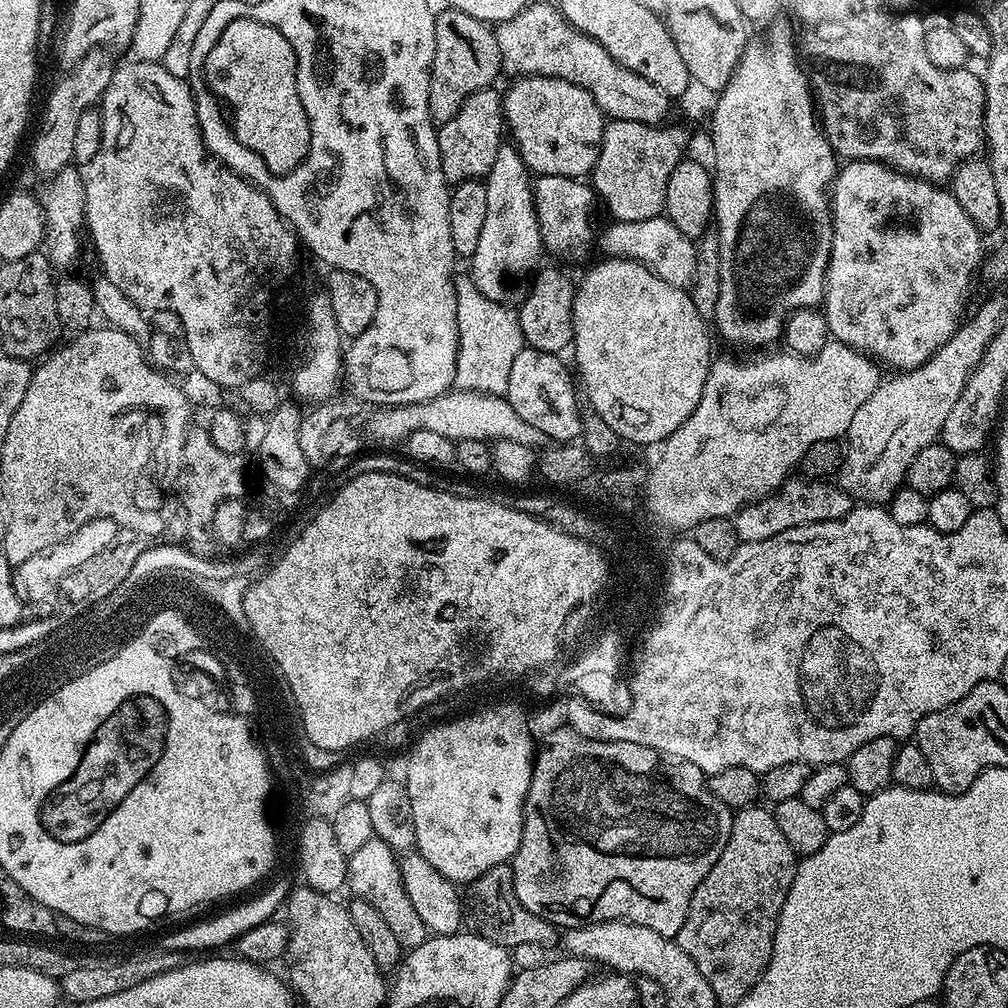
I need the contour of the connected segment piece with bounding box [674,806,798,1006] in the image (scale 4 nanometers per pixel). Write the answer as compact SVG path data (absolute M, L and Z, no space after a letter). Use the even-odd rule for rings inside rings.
M760 807L741 808L733 815L726 850L694 890L686 922L674 938L710 982L721 1006L735 1006L760 980L772 956L776 923L798 863L796 851L778 830L775 815Z

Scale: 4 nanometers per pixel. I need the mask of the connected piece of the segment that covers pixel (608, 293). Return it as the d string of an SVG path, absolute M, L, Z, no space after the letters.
M604 258L601 259L601 264L596 264L592 269L589 270L588 273L585 274L584 277L581 278L580 284L575 285L576 297L574 298L574 330L572 331L572 342L571 347L573 349L576 348L576 368L575 371L578 373L579 383L582 385L584 383L584 388L588 391L588 400L590 403L591 411L597 412L601 418L603 418L606 423L608 423L614 431L619 434L621 441L627 442L628 440L632 444L656 444L659 445L661 442L667 440L670 434L674 434L674 430L678 430L678 426L682 426L682 422L686 422L686 418L690 418L690 414L694 410L694 406L698 406L698 398L702 398L702 390L706 386L706 378L708 377L708 371L710 370L710 366L712 365L712 361L714 359L714 353L712 353L712 340L708 337L709 330L706 327L706 323L699 316L697 307L694 306L694 302L692 301L691 295L685 289L679 288L678 286L672 286L668 282L664 282L662 278L658 276L658 274L649 271L648 267L644 264L640 264L636 260L627 260L627 259L613 259L613 258Z

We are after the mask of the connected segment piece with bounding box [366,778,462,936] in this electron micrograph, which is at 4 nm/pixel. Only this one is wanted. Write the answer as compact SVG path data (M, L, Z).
M386 778L378 786L378 790L370 794L366 803L370 810L370 826L374 836L388 844L396 854L409 851L405 856L399 857L401 878L411 905L417 910L429 933L437 936L453 936L455 932L461 931L460 896L456 893L459 892L457 885L442 874L438 874L438 870L434 870L430 862L423 860L420 853L413 850L416 846L414 810L410 806L410 794L407 788L399 779Z

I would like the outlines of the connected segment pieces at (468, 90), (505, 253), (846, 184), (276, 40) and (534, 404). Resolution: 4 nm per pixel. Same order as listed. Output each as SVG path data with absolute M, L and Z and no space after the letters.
M445 7L436 12L434 26L434 62L430 70L430 114L432 123L439 126L450 122L458 110L462 110L462 102L470 98L480 88L491 88L497 82L496 75L501 75L500 51L496 41L495 31L485 21L474 18L457 8Z
M508 142L501 144L494 158L494 166L490 166L484 180L486 219L482 225L482 235L478 238L478 247L470 257L470 275L474 286L478 286L478 290L490 298L490 302L519 305L528 293L534 276L532 271L540 264L544 243L540 237L536 203L532 198L533 183L519 150Z
M877 160L847 161L839 169L838 175L831 185L830 207L832 209L832 245L830 246L828 273L824 283L822 311L828 323L831 339L842 341L855 352L863 352L864 355L872 357L873 360L883 365L885 369L892 368L888 370L895 370L897 373L909 372L922 367L954 335L965 319L964 307L967 306L968 295L972 292L972 279L975 278L979 268L981 271L986 260L986 255L984 256L985 237L980 228L974 226L974 222L970 222L970 214L966 214L966 210L962 210L962 206L958 206L958 202L947 187L931 184L929 180L908 176L905 172L898 172L886 164L879 164Z
M238 18L230 22L222 30L218 42L214 42L210 54L206 54L204 77L217 101L223 102L226 108L228 103L232 133L238 142L254 150L254 154L266 162L273 176L290 173L301 164L309 150L308 115L301 102L296 55L280 31L266 22L254 22L254 18Z
M525 346L518 358L514 358L506 399L524 421L542 430L542 434L546 434L549 441L572 442L582 432L582 407L576 401L577 385L574 383L573 373L570 368L568 373L567 366L560 359L557 353Z

